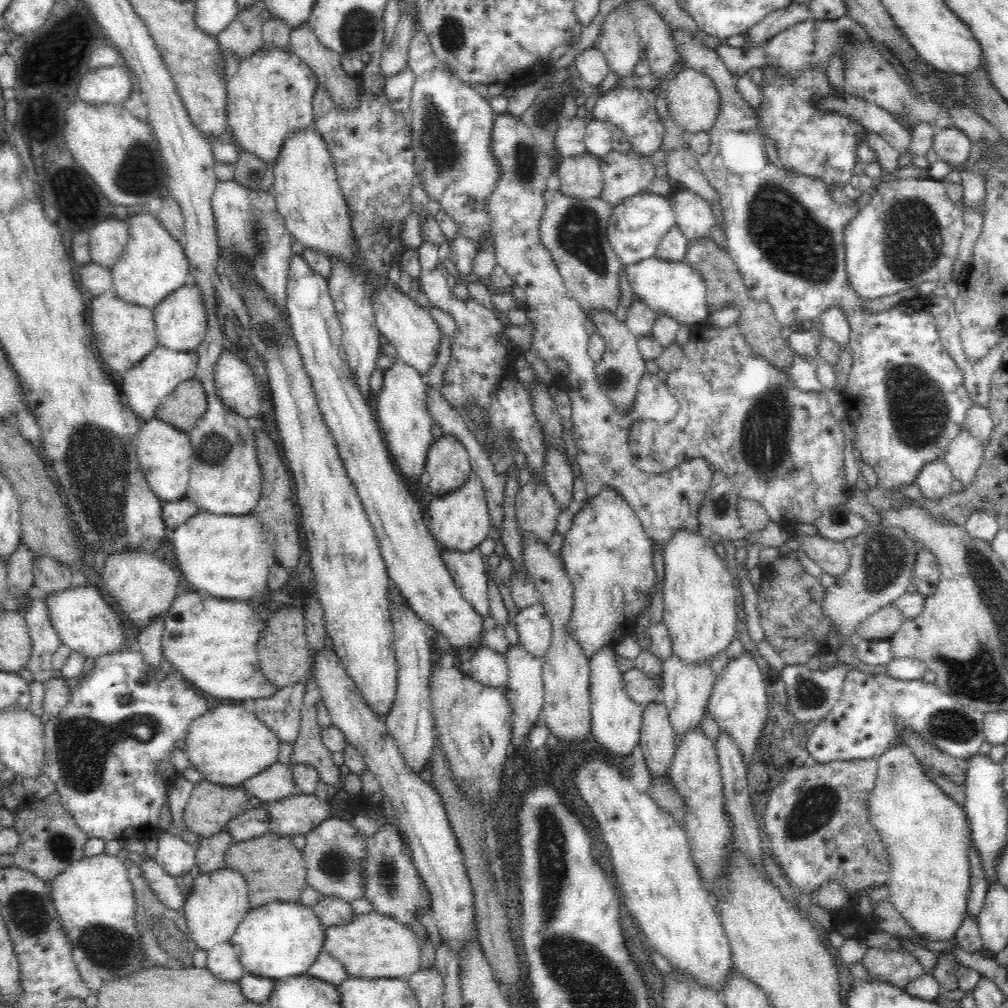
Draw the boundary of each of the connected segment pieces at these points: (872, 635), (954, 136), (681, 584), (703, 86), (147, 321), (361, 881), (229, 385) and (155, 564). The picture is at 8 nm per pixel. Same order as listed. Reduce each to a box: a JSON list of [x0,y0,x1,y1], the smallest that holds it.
[[857,606,904,640],[932,128,971,168],[660,528,737,662],[666,67,720,134],[89,288,158,376],[303,817,367,904],[214,350,261,417],[101,549,178,626]]

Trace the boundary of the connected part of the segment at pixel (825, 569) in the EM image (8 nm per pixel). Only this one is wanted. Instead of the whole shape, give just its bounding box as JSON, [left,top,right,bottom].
[801,535,851,578]

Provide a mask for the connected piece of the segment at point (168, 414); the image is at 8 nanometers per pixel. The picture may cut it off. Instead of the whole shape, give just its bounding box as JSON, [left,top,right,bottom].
[156,379,206,430]

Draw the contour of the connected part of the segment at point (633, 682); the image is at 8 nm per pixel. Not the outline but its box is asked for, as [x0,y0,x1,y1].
[623,668,663,706]

